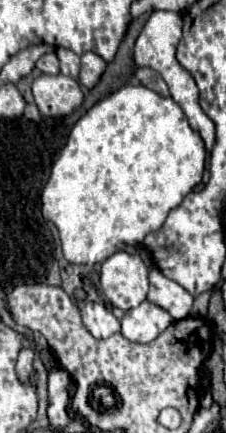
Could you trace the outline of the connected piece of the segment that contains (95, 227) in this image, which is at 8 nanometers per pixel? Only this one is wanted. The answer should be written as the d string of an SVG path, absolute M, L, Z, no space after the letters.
M125 85L75 123L43 187L41 211L47 221L55 223L65 259L77 265L95 265L115 251L143 243L147 233L157 231L165 223L167 213L201 183L203 169L205 145L199 133L189 127L181 107L171 97L161 97L143 85Z

